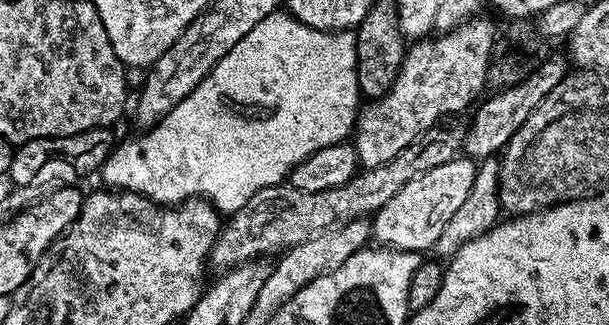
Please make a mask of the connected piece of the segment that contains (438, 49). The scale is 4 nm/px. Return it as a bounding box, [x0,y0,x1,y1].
[354,16,496,167]

